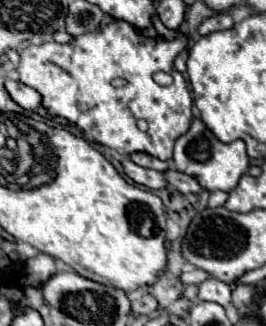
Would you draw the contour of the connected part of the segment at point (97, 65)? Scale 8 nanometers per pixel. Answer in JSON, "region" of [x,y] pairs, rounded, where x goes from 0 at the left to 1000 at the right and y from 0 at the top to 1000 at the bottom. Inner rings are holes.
{"region":[[[444,61],[391,86],[368,86],[361,98],[286,110],[256,135],[169,129],[143,141],[105,138],[94,150],[86,135],[75,135],[68,221],[75,221],[83,258],[98,258],[158,288],[158,325],[195,356],[226,356],[271,380],[301,380],[316,399],[316,423],[331,436],[406,448],[451,472],[549,466],[602,491],[647,491],[647,460],[654,460],[662,423],[699,411],[707,387],[722,374],[722,301],[699,270],[699,245],[677,221],[654,215],[654,178],[699,147],[699,135],[707,135],[707,117],[684,98],[669,98],[669,110],[654,123],[617,123],[602,110],[556,117],[556,110],[526,104],[496,74]],[[594,215],[639,227],[654,239],[654,252],[639,264],[594,264],[571,245],[579,221],[594,221]],[[519,368],[556,374],[549,405],[534,405],[511,387]]]}

